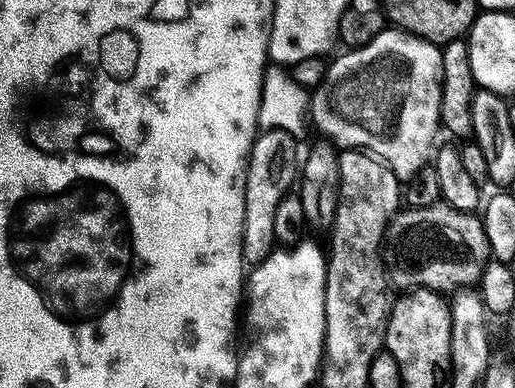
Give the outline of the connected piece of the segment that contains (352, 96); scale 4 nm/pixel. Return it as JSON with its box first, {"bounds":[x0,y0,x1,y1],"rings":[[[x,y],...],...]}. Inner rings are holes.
{"bounds":[308,26,443,182],"rings":[[[394,26],[386,27],[385,31],[367,42],[367,46],[362,48],[354,48],[352,50],[342,51],[342,56],[337,61],[330,63],[325,70],[325,76],[317,88],[312,89],[311,99],[309,101],[308,119],[326,136],[330,145],[336,146],[341,150],[364,150],[382,160],[393,169],[398,180],[404,182],[411,178],[411,174],[415,174],[421,168],[426,167],[430,163],[431,157],[435,152],[435,145],[438,143],[437,132],[441,128],[441,115],[439,114],[439,102],[441,101],[441,83],[443,82],[443,58],[441,57],[441,48],[433,44],[431,41],[413,36],[408,32],[402,31]]]}

